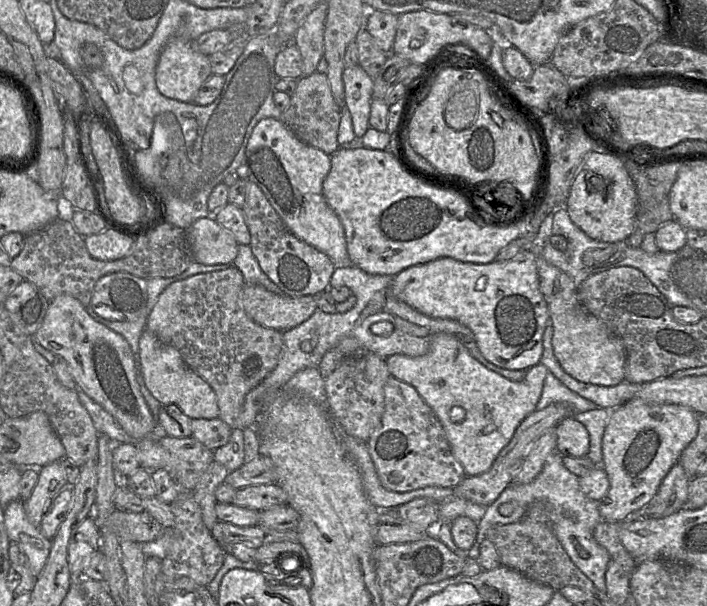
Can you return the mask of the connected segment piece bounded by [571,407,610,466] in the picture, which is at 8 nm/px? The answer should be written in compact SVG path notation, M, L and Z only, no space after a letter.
M596 407L592 410L573 413L571 416L581 422L588 430L590 447L586 455L596 466L602 466L602 441L610 410Z

